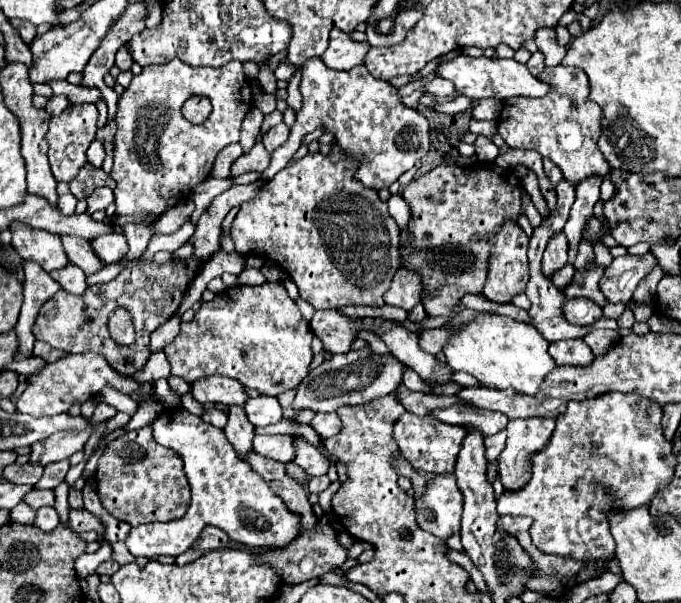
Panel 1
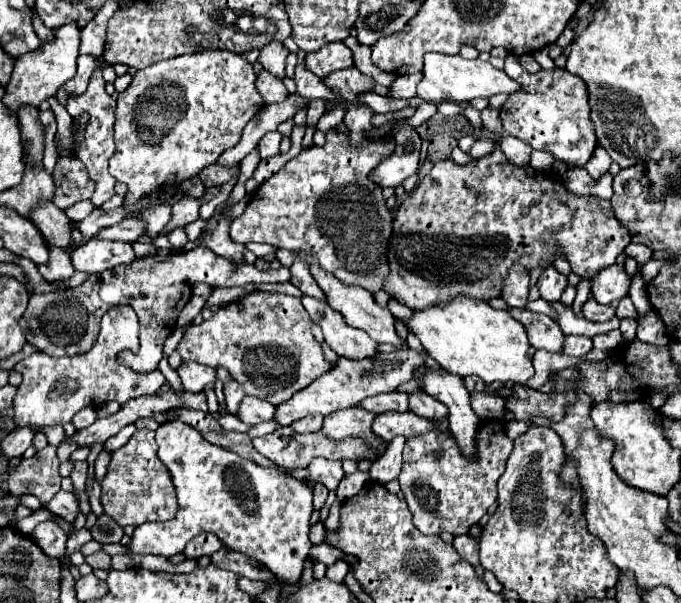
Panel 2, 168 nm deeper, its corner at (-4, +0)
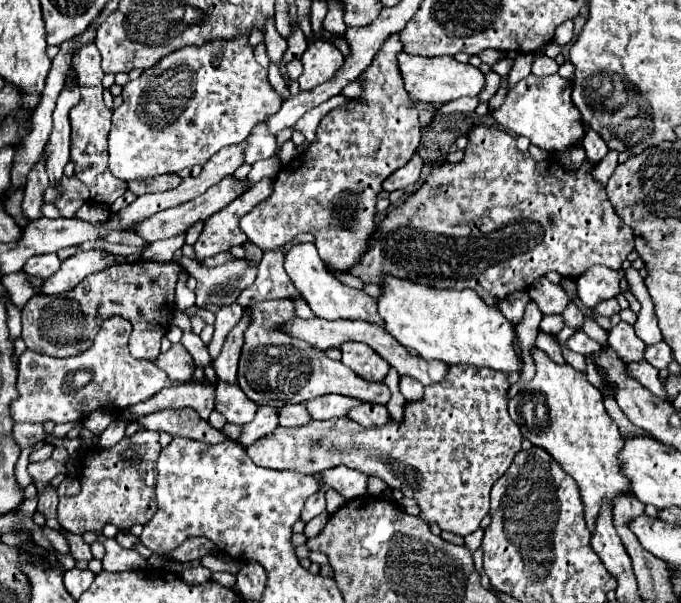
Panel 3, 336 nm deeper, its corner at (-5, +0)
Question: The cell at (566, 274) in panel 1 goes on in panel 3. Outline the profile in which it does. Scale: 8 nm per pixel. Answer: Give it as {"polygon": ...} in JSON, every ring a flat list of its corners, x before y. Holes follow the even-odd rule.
{"polygon":[[572,302,568,304,568,310,562,314,562,318,564,318,564,324,566,324,566,326,576,328,576,330,580,330,582,324,584,324,584,314,582,314]]}

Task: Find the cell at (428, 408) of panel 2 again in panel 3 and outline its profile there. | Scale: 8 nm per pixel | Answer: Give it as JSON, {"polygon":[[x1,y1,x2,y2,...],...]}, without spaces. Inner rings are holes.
{"polygon":[[400,378,400,392,408,402,416,402,422,398,422,384,414,378]]}

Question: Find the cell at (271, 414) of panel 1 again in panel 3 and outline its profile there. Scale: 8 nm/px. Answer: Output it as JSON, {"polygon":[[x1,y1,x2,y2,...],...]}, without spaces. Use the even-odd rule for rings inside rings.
{"polygon":[[222,380,216,384,214,408,226,418,226,422,238,424,238,426,248,424,258,410,258,406,250,398,246,398,246,394,240,390,238,384,230,386]]}

